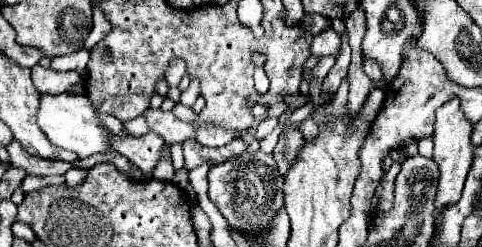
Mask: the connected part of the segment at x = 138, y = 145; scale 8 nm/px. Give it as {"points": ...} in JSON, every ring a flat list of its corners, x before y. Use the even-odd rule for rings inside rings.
{"points":[[147,133,141,137,133,135,123,135,123,137,113,135,113,137,115,137,115,147,119,147,119,153,125,155,137,169,141,169,145,177,151,177,153,169,161,161,161,153,167,147,167,143,155,133]]}

